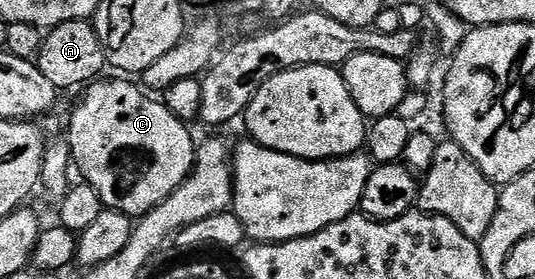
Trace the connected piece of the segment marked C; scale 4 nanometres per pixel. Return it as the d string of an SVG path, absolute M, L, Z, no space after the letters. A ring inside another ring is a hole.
M102 78L84 88L85 96L69 119L67 142L76 170L81 170L80 178L101 194L102 204L127 216L140 217L171 197L171 193L175 193L175 189L189 178L193 162L197 159L198 144L195 139L193 143L190 128L175 117L160 98L151 97L150 92L136 82L128 83L125 80L128 78L117 78L121 79ZM124 151L138 151L149 158L137 175L137 183L130 187L125 187L113 168L117 155Z

